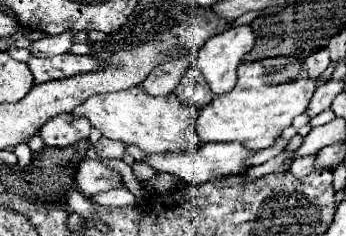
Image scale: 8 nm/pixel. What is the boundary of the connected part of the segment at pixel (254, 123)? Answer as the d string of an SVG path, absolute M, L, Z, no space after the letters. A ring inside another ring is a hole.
M264 58L242 62L238 82L228 94L210 100L196 116L196 130L204 142L240 142L248 150L264 150L274 144L292 120L302 114L316 90L316 82L306 78L304 66L296 58Z

